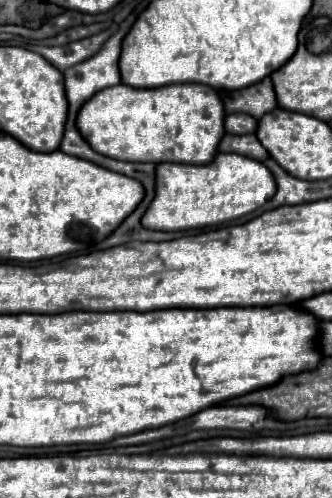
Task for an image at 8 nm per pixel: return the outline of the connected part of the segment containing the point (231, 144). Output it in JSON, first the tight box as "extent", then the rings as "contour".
{"extent":[220,134,268,162],"contour":[[[226,134],[220,142],[220,152],[236,152],[236,154],[254,158],[258,162],[264,162],[268,158],[266,148],[258,142],[256,134],[244,134],[244,136]]]}

